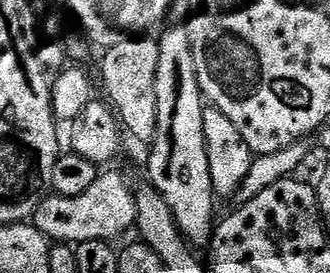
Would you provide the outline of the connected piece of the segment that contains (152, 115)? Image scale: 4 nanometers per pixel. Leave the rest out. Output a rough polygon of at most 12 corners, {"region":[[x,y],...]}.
{"region":[[123,38],[104,49],[101,84],[122,129],[152,141],[159,46]]}

